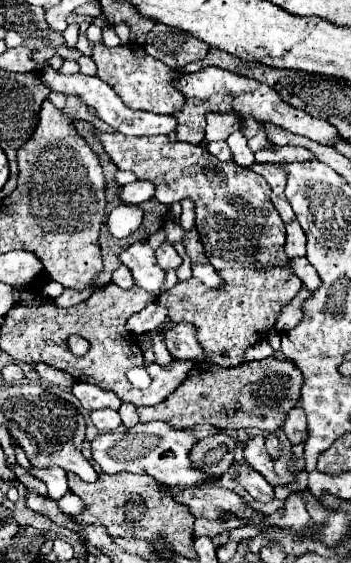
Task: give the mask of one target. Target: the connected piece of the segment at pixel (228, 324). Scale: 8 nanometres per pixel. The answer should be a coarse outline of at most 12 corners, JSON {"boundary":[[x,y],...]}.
{"boundary":[[97,130],[119,170],[191,198],[213,290],[173,322],[225,368],[303,288],[267,180],[203,146]]}

